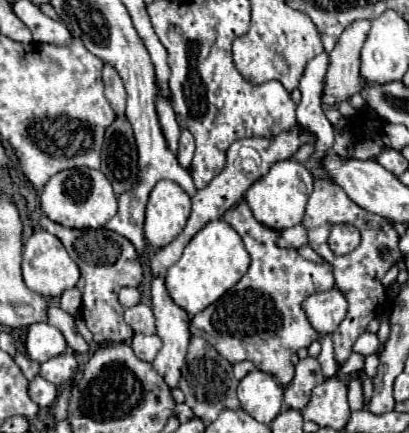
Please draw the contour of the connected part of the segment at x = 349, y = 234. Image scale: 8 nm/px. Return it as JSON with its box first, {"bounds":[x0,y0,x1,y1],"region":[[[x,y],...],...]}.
{"bounds":[328,224,360,255],"region":[[[349,224],[335,225],[328,238],[330,248],[343,248],[343,255],[358,247],[360,241],[358,229]]]}

